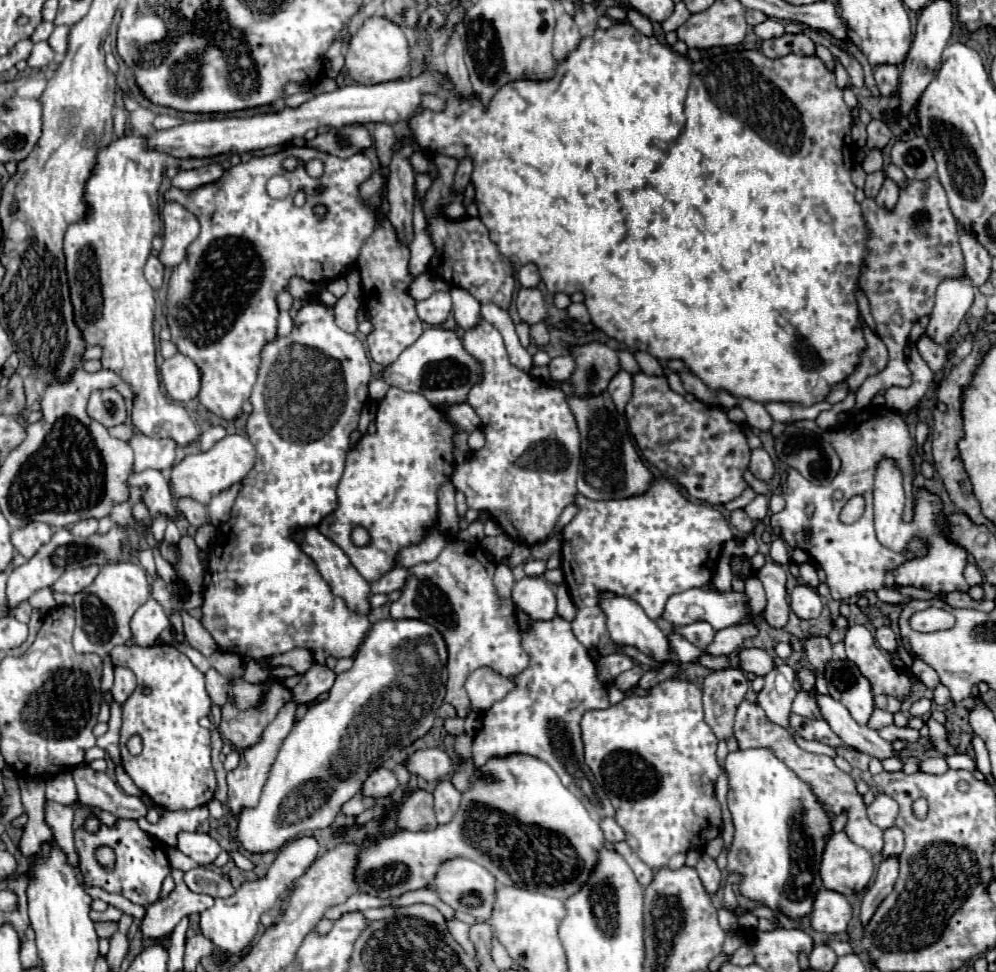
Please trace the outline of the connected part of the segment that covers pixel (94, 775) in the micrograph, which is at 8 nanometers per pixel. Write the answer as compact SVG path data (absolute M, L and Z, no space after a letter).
M89 763L77 765L71 771L71 775L75 779L77 801L81 805L109 811L115 817L139 819L139 817L147 815L149 807L141 797L131 797L131 795L123 793L111 777L91 769Z

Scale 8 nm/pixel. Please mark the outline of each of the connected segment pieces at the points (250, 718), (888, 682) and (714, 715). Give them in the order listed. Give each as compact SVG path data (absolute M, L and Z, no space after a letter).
M273 685L269 691L269 697L265 697L265 705L261 709L247 709L239 711L233 703L227 703L221 713L221 735L231 741L237 749L247 749L249 745L255 745L261 739L263 729L275 719L277 711L285 701L289 701L289 689L281 685Z
M853 625L845 635L847 659L853 661L869 679L875 695L893 695L905 699L911 693L909 677L901 677L891 665L891 655L883 653L865 625Z
M739 667L713 671L703 681L705 721L719 739L729 739L733 735L733 713L745 699L747 689L749 681Z

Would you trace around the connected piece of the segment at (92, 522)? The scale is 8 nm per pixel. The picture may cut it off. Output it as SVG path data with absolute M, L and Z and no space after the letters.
M83 519L83 521L79 521L79 523L75 523L73 527L71 527L71 533L73 535L77 535L77 537L89 537L89 535L93 535L93 533L97 533L97 519Z

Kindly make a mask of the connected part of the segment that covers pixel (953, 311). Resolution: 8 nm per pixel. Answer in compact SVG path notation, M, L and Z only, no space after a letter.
M967 275L945 279L937 287L935 307L931 313L931 321L927 325L929 337L933 337L937 343L945 343L949 335L953 335L969 311L975 297L975 285Z

